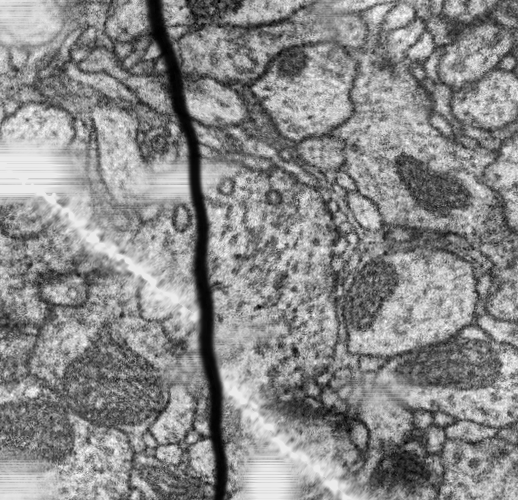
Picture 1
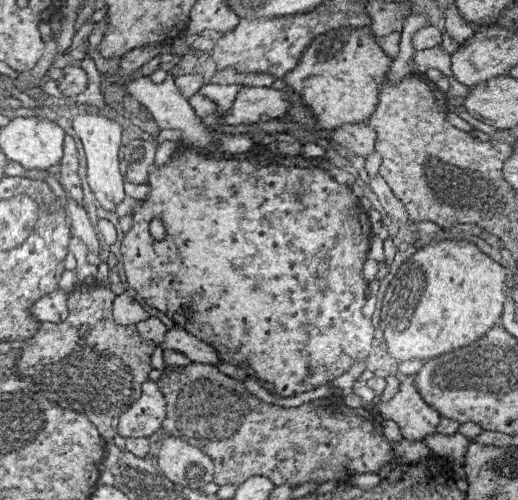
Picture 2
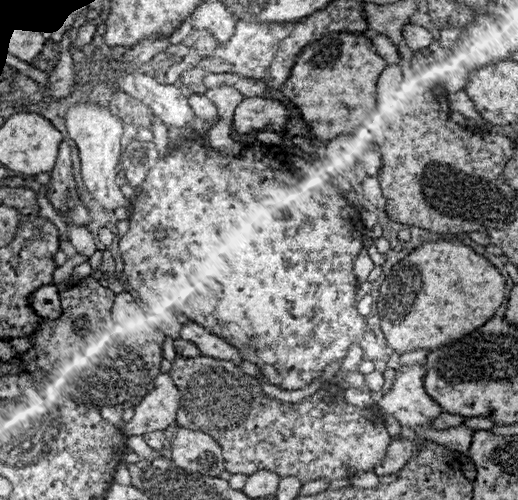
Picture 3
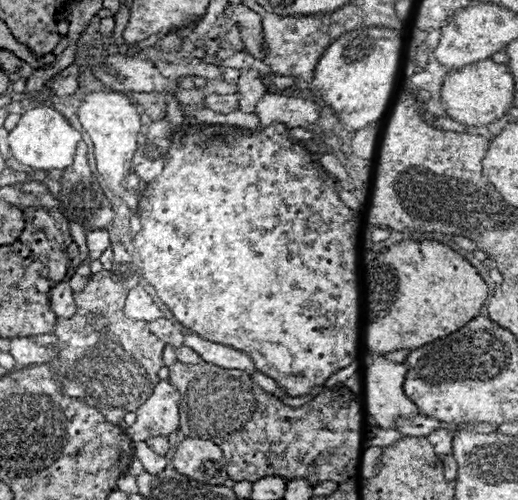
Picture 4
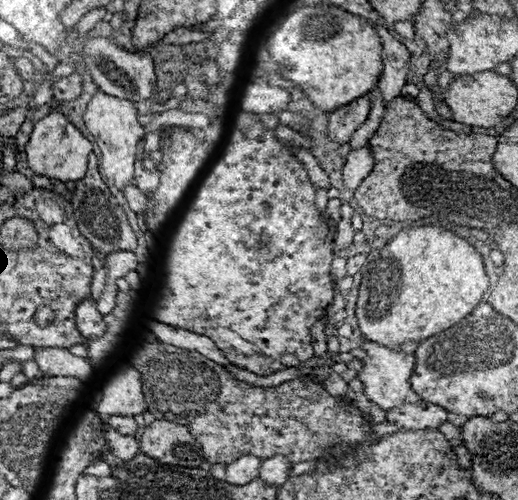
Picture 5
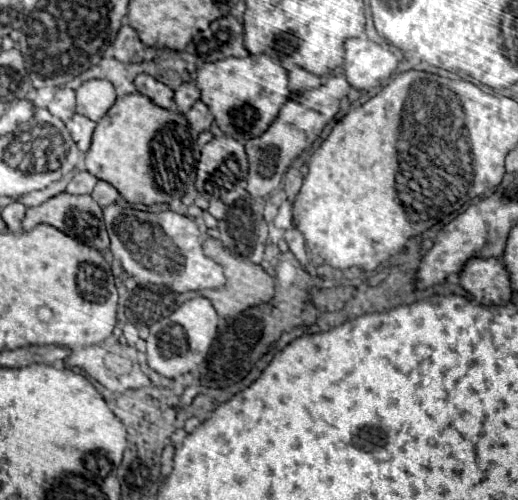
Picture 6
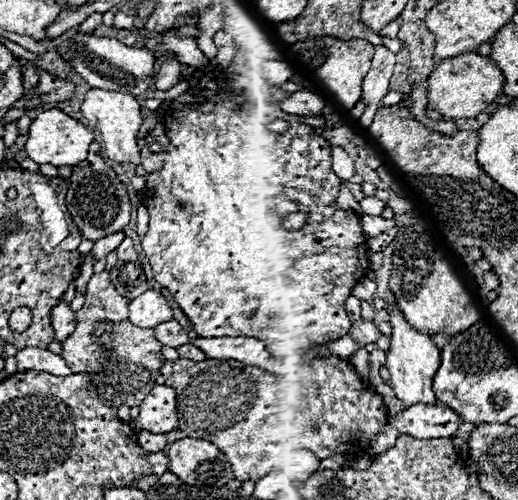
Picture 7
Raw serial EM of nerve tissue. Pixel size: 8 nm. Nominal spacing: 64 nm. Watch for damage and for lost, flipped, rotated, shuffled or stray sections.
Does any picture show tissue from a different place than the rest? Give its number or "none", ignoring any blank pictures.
6

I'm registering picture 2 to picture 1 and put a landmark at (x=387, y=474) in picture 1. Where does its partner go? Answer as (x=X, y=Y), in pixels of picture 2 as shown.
(x=418, y=478)

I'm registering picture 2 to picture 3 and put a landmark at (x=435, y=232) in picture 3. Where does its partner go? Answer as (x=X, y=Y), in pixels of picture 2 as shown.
(x=437, y=225)

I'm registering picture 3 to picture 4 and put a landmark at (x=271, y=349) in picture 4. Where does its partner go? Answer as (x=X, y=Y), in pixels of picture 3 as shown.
(x=265, y=342)

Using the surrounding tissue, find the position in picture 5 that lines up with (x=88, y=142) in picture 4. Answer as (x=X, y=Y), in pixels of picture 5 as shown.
(x=97, y=153)

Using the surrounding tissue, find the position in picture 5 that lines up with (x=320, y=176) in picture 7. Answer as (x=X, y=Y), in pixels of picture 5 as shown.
(x=293, y=189)

